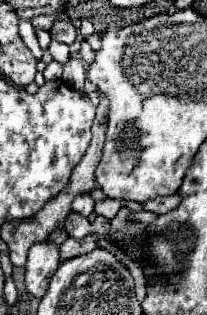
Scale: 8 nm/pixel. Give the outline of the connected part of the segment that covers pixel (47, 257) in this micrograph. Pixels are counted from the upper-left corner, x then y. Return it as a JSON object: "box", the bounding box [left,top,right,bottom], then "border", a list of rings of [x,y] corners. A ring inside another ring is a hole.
{"box":[25,241,59,299],"border":[[[43,241],[29,249],[29,259],[25,265],[25,287],[31,295],[41,299],[49,287],[53,273],[59,267],[59,247],[55,243]]]}

